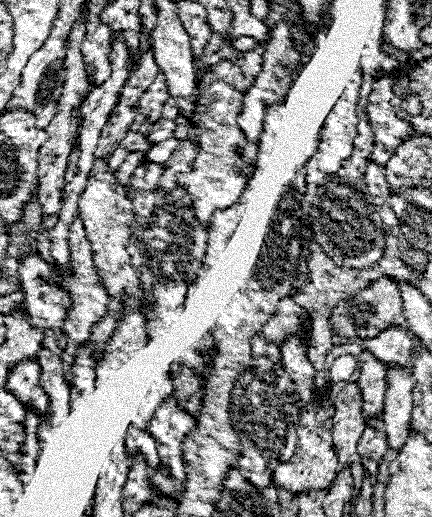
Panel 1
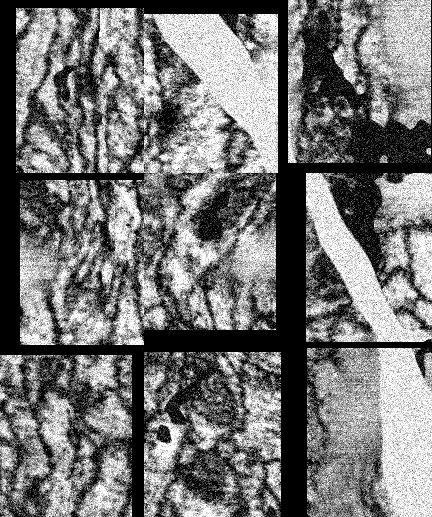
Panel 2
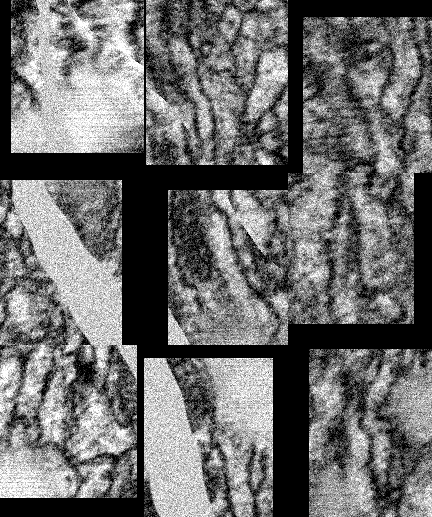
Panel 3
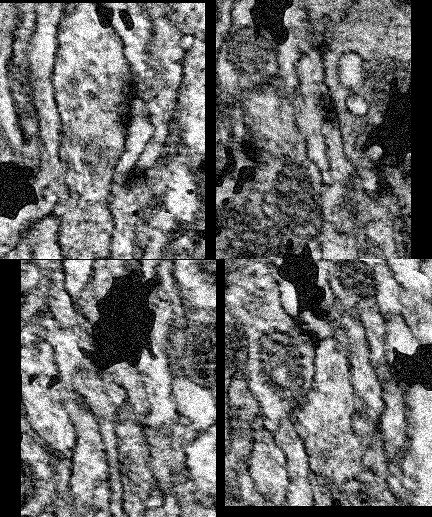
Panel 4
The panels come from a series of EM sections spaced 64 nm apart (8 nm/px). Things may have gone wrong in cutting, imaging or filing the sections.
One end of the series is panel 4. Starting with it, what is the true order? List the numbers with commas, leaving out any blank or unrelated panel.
4, 2, 1, 3

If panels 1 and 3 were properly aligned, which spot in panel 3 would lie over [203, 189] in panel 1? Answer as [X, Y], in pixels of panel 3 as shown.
[254, 223]

